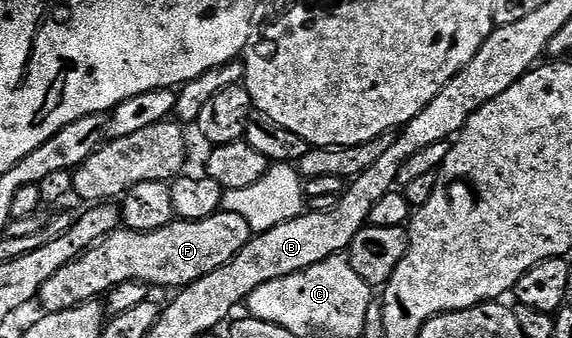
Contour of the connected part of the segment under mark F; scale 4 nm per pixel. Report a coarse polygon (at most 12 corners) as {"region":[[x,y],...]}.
{"region":[[240,214],[118,230],[44,284],[45,312],[132,280],[180,290],[253,235]]}

